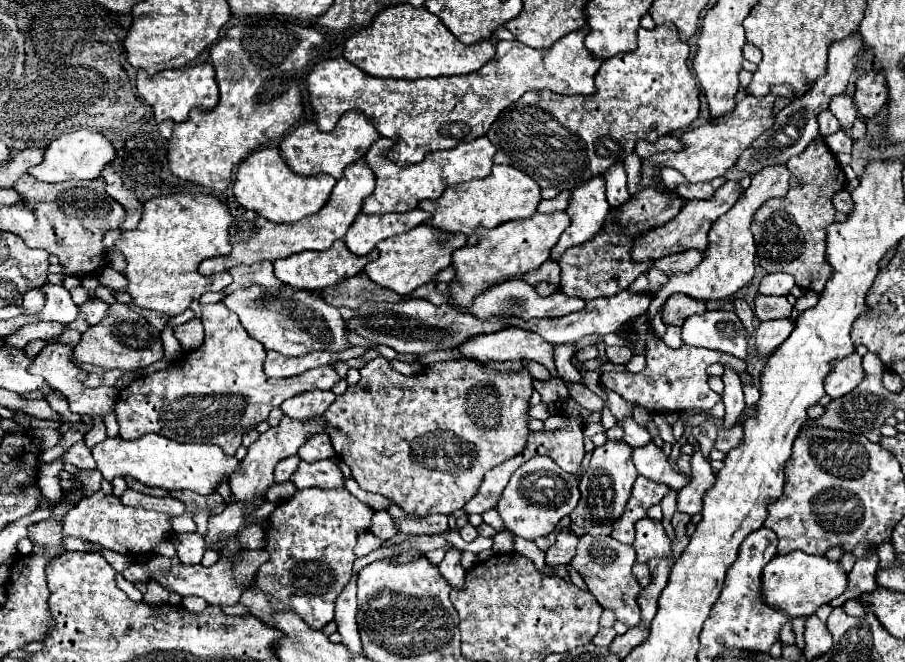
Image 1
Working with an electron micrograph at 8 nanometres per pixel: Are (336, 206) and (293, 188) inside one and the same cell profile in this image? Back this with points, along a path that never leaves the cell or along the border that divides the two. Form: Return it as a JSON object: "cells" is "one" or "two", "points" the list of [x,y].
{"cells":"two","points":[[246,210],[253,210],[266,220],[275,223],[293,224],[295,221],[313,216],[324,208],[336,180]]}

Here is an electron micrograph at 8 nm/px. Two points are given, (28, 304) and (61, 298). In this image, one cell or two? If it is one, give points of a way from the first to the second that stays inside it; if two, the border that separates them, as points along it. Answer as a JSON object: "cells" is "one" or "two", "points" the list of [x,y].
{"cells":"two","points":[[38,315],[43,310],[46,301],[46,293],[41,288]]}

